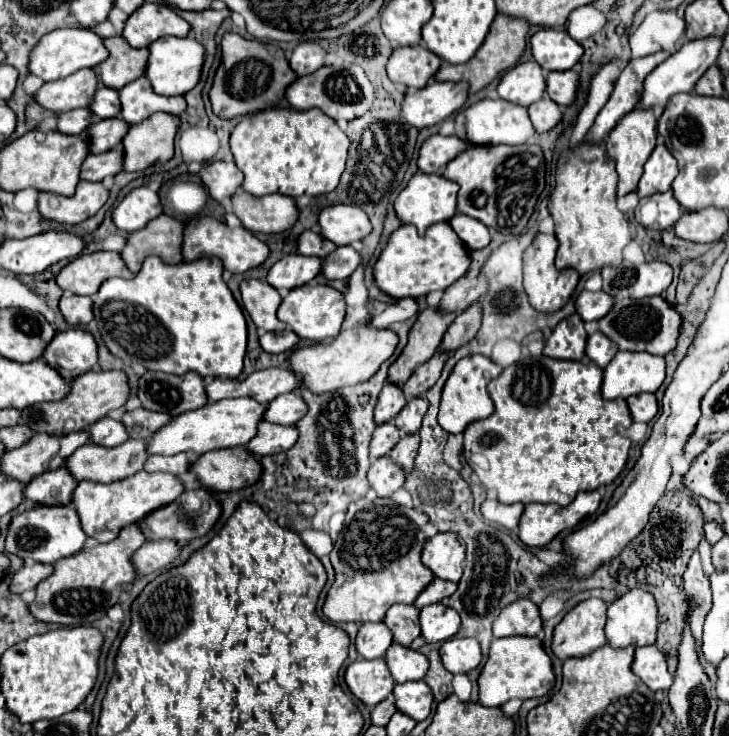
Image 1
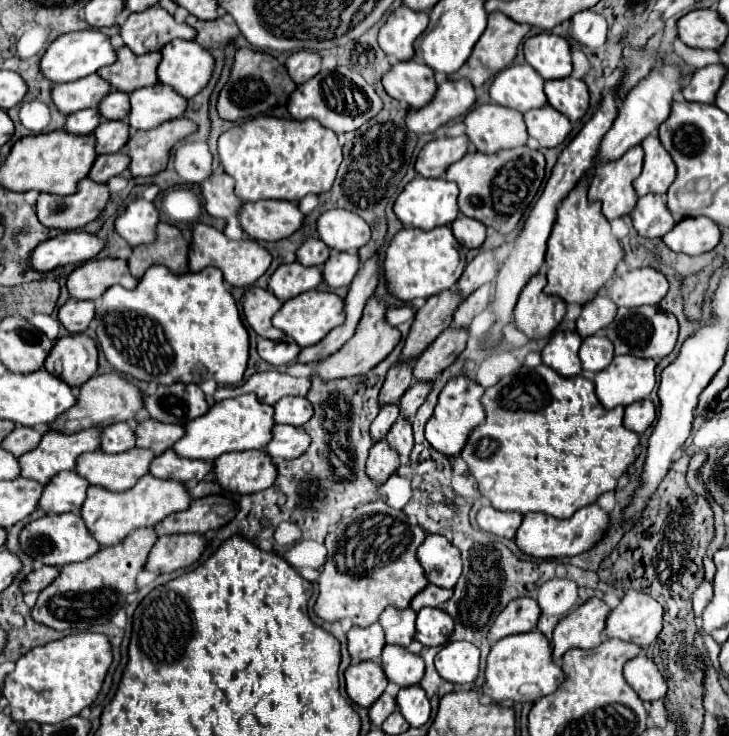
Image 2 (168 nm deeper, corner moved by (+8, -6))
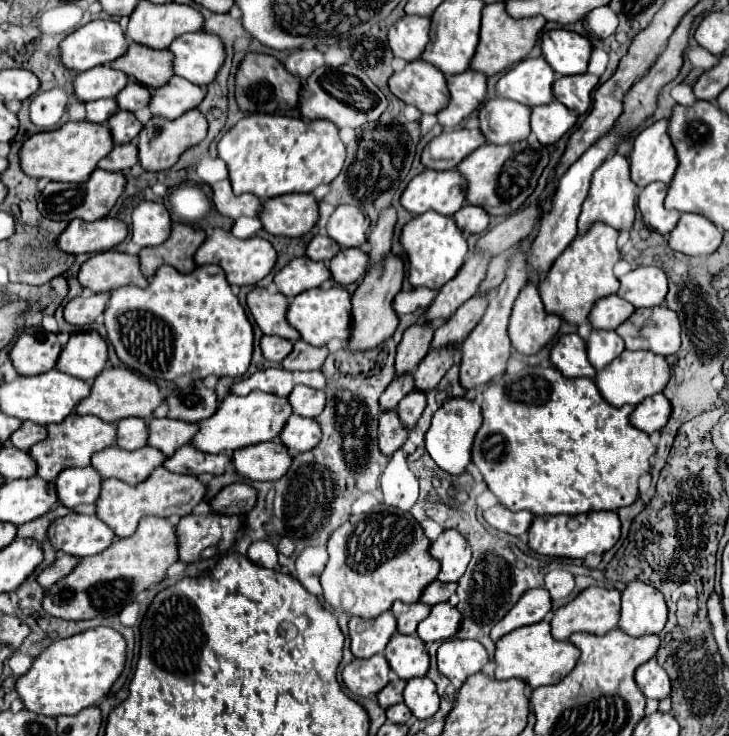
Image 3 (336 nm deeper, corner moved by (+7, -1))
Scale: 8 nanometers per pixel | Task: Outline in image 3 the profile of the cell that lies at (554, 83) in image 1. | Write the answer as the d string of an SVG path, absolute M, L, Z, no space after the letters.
M591 73L559 77L553 83L553 95L567 109L575 111L577 115L583 115L583 113L587 113L587 109L591 105L591 91L595 89L597 81L599 79L595 75L591 75Z

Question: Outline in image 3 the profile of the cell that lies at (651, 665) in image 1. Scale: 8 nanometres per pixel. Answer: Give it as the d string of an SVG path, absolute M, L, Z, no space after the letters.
M655 659L643 663L635 671L635 681L637 681L641 693L649 699L665 699L671 693L671 681L669 681L665 669L661 669L661 665Z

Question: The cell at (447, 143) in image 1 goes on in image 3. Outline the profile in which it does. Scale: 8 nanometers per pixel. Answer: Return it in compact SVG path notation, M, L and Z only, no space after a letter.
M455 129L451 133L441 133L427 143L421 153L421 163L435 171L455 169L461 159L465 159L483 143L485 137L481 137L479 129Z

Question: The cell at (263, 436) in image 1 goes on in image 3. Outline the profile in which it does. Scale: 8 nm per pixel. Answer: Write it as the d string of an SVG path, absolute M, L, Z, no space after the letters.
M291 415L285 423L285 429L279 435L281 443L291 451L291 453L301 453L313 449L319 439L321 439L321 429L315 419L305 419Z

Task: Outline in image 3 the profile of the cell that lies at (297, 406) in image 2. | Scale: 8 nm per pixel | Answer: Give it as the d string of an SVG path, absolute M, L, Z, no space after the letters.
M297 385L287 397L295 415L301 417L317 417L325 407L325 393L317 389L309 389L305 385Z

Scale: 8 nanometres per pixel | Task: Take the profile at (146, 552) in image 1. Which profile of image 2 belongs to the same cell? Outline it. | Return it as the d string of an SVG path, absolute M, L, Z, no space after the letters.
M170 534L158 538L154 544L146 570L162 574L192 566L206 550L208 540L202 534Z

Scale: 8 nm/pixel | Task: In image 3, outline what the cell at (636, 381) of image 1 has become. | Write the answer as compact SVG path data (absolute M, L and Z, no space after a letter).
M625 349L625 353L621 353L615 361L611 361L605 369L597 373L595 381L605 401L609 401L609 405L615 405L615 407L637 405L645 397L651 397L663 391L663 387L669 381L669 365L665 357L655 355L651 351L627 351Z

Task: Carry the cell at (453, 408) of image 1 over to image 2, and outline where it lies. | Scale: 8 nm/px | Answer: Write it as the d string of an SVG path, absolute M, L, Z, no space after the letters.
M456 376L444 386L434 414L426 424L426 440L430 442L430 446L434 446L434 450L438 450L444 456L458 456L462 452L470 432L484 422L484 408L480 404L482 394L484 388L466 376Z

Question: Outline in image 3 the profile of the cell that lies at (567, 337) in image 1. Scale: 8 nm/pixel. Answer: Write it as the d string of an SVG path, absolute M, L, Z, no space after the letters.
M561 335L551 347L551 363L565 377L595 377L595 369L589 365L585 341L577 335Z

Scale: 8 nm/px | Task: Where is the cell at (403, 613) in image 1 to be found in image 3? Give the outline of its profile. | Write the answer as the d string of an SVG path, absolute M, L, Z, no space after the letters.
M395 601L391 607L395 619L397 619L397 633L403 635L413 635L417 625L429 615L431 607L417 601L417 603L403 603L403 601Z

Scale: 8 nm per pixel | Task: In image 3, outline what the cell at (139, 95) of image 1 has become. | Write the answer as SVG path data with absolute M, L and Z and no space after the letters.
M173 75L169 83L165 83L161 89L153 89L149 109L153 117L175 119L181 117L185 111L195 109L203 101L203 97L205 91L199 85Z

